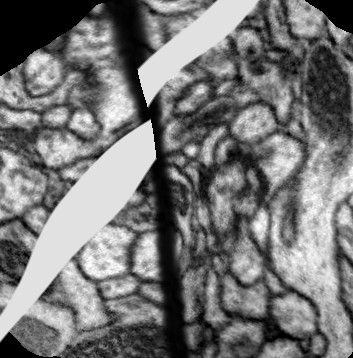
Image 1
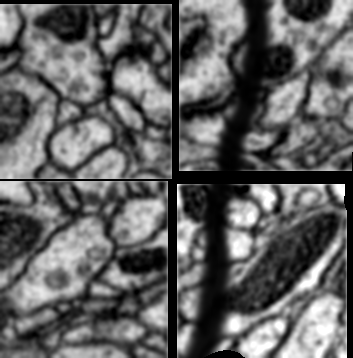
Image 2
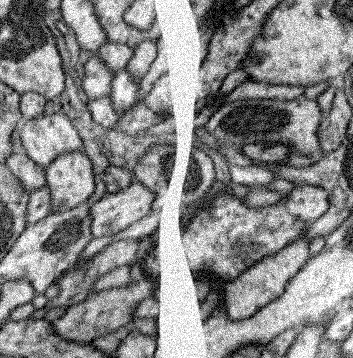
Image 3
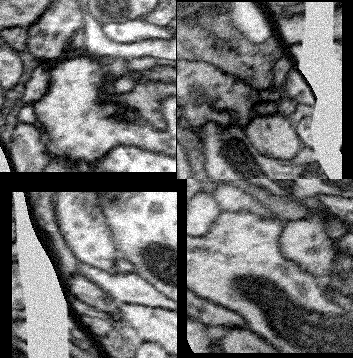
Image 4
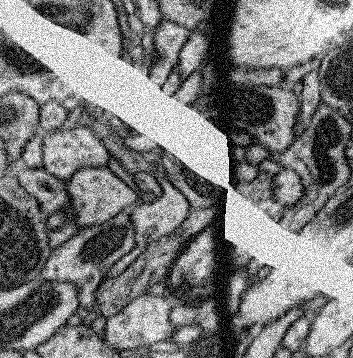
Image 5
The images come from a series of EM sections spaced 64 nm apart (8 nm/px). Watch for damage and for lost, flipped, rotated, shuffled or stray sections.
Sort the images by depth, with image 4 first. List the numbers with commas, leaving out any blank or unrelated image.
4, 2, 1, 3, 5

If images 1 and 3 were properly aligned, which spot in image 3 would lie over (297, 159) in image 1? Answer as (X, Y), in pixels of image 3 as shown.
(297, 259)

